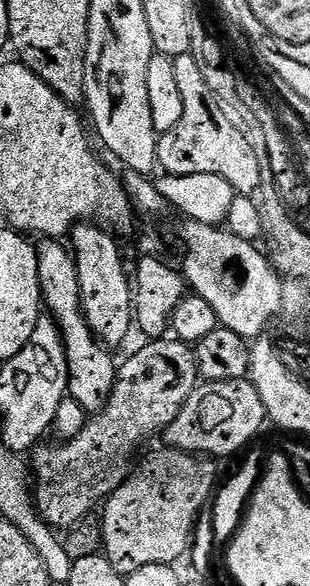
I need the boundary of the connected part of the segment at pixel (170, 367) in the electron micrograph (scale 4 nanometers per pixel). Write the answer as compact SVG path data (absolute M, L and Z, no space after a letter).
M163 337L145 344L126 364L119 366L116 371L114 388L103 411L91 414L83 429L72 440L59 442L56 447L39 445L32 452L32 475L36 482L33 484L34 506L49 527L55 529L71 529L85 515L93 512L103 501L126 480L131 470L130 458L141 443L149 441L153 435L161 436L172 421L180 413L184 401L199 386L200 376L198 363L189 343L181 343L176 337Z

